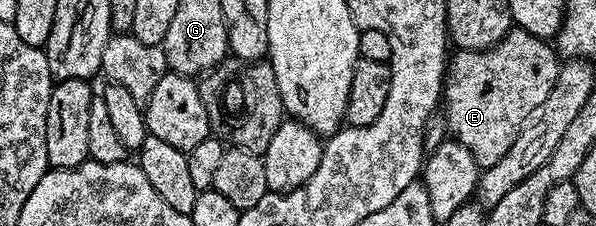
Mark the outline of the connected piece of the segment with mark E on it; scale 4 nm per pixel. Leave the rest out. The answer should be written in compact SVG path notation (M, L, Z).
M517 26L511 27L509 34L499 44L493 44L479 52L458 50L449 57L444 77L444 124L453 139L472 150L472 158L476 158L479 169L490 168L500 162L508 150L512 150L512 142L516 142L536 106L548 98L548 90L552 90L556 82L559 67L560 56L553 43L547 42L543 37L528 34Z

